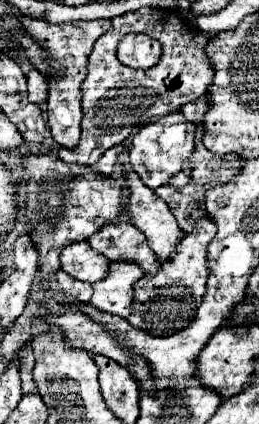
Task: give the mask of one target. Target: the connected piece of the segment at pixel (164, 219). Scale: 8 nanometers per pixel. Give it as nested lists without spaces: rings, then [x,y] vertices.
[[[126,166],[124,172],[128,174],[126,186],[130,188],[130,202],[128,202],[130,220],[132,220],[132,224],[134,224],[140,232],[144,232],[144,236],[146,236],[146,240],[148,240],[148,246],[156,252],[156,256],[158,256],[162,262],[166,262],[166,260],[170,260],[172,254],[176,252],[178,242],[184,238],[184,232],[182,232],[182,228],[178,226],[178,222],[176,222],[176,218],[172,216],[172,212],[168,210],[168,206],[164,204],[164,200],[160,200],[160,198],[154,194],[154,190],[150,190],[148,186],[144,186],[142,180],[134,174],[134,170],[132,170],[130,166]]]

